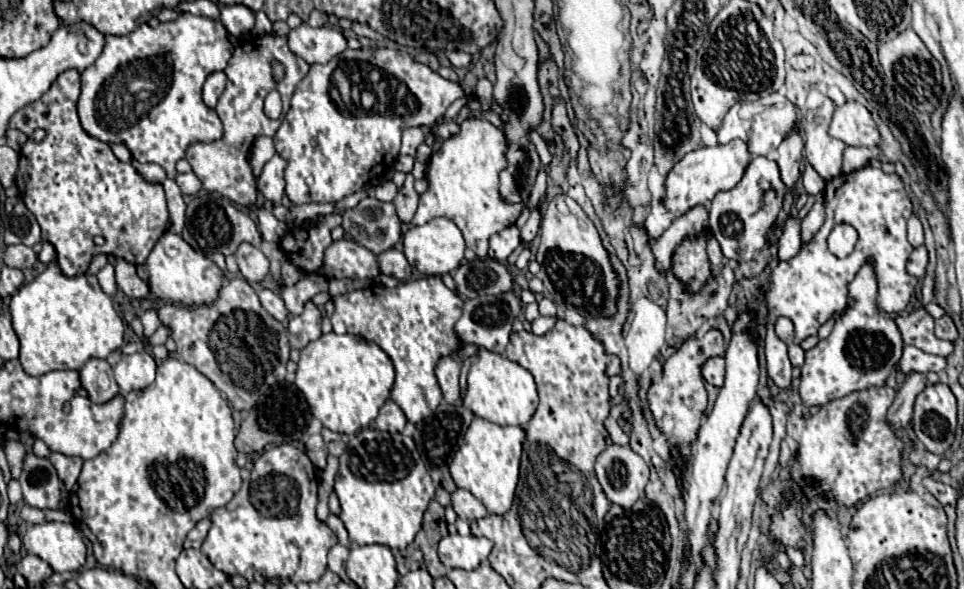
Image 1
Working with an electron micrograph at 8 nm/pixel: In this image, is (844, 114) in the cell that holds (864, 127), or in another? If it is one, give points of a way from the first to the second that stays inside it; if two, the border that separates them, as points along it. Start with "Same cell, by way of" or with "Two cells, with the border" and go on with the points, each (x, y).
Same cell, by way of (859, 119)

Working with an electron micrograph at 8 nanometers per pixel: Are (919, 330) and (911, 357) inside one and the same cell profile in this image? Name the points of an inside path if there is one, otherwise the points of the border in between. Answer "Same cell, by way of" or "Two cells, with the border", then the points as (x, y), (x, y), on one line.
Two cells, with the border (903, 345), (911, 345), (917, 347), (918, 349), (921, 349), (922, 351), (925, 351), (926, 353), (931, 353), (932, 355), (939, 355), (946, 358)

